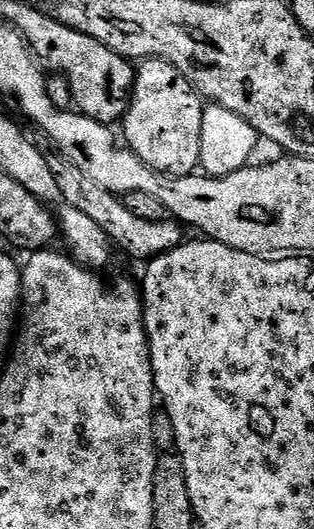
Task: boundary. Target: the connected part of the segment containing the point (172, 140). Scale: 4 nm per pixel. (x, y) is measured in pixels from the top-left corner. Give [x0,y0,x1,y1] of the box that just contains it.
[120,58,204,178]

